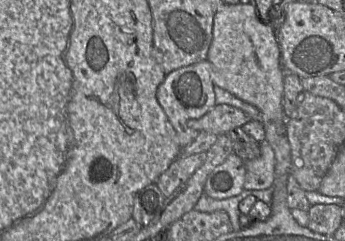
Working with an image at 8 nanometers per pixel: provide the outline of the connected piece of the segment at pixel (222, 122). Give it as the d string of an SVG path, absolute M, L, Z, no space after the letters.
M219 104L201 118L190 119L187 125L198 132L207 131L222 135L228 134L237 127L242 127L250 120L252 119L241 109L227 104Z

